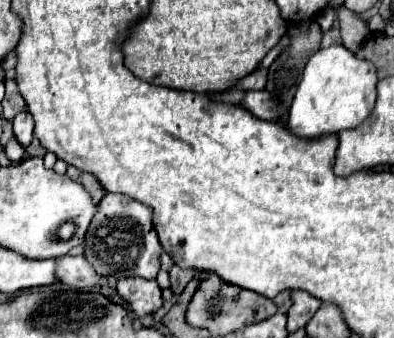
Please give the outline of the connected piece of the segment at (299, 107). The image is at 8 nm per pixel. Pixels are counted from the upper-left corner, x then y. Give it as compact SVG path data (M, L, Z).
M341 43L319 49L307 61L307 65L303 69L303 79L297 87L297 93L295 93L291 109L289 109L289 131L303 139L315 139L325 133L339 133L343 129L357 127L359 123L363 123L369 117L369 113L375 107L375 85L377 85L377 73L375 73L375 65L371 61L357 59Z

